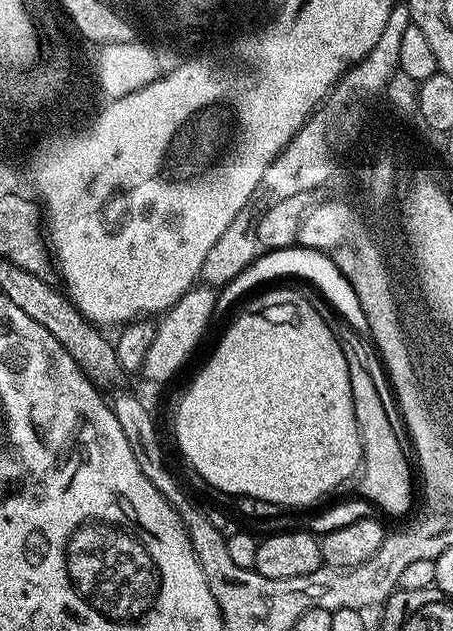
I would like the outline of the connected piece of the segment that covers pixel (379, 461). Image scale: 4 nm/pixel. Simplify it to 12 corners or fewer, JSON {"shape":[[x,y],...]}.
{"shape":[[338,333],[348,359],[363,464],[359,494],[400,517],[414,501],[397,439],[355,334]]}

